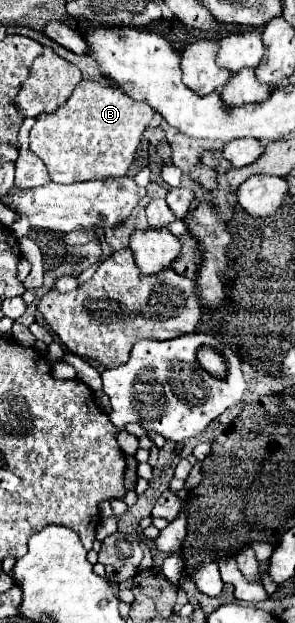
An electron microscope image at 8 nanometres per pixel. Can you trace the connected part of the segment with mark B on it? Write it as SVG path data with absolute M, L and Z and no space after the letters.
M81 81L57 111L35 117L29 149L41 157L51 179L59 183L123 177L133 163L141 133L151 117L151 105L147 101L133 101L121 87Z

